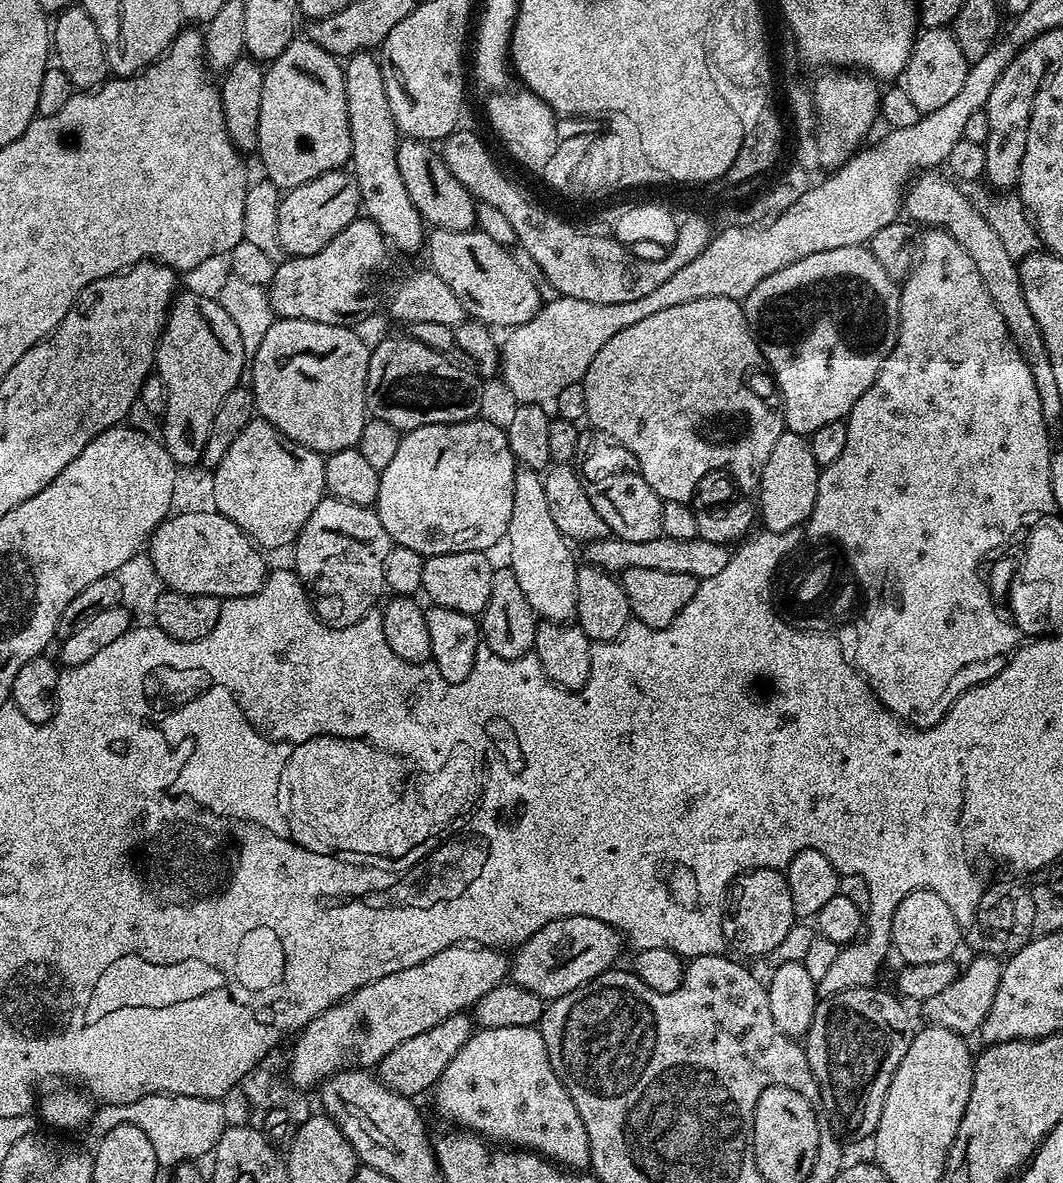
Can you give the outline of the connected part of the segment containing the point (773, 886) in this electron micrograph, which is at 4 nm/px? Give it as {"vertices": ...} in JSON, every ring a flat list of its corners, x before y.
{"vertices":[[751,868,730,885,724,913,724,939,733,953,741,952,736,953,741,957,764,956,767,952,769,955,775,953,782,938,793,935,792,923,796,919,787,875,778,868]]}

